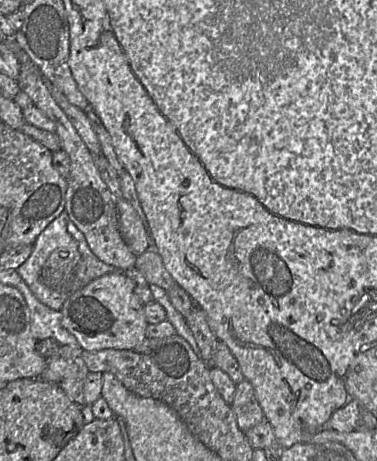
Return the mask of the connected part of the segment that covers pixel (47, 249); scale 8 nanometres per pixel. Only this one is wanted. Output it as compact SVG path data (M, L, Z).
M63 212L37 237L32 253L16 271L36 298L53 310L60 310L64 302L76 291L105 274L122 274L126 270L108 265L90 250L84 234Z

